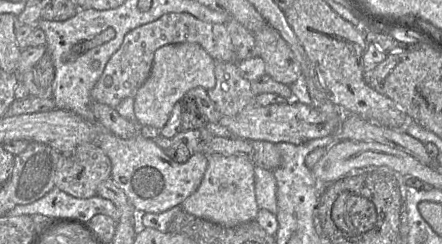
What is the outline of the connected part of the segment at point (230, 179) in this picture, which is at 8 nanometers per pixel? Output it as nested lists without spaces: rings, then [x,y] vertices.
[[[209,154],[202,182],[198,189],[181,203],[182,210],[223,227],[236,227],[256,220],[259,207],[255,194],[255,167],[251,160],[244,157]]]

